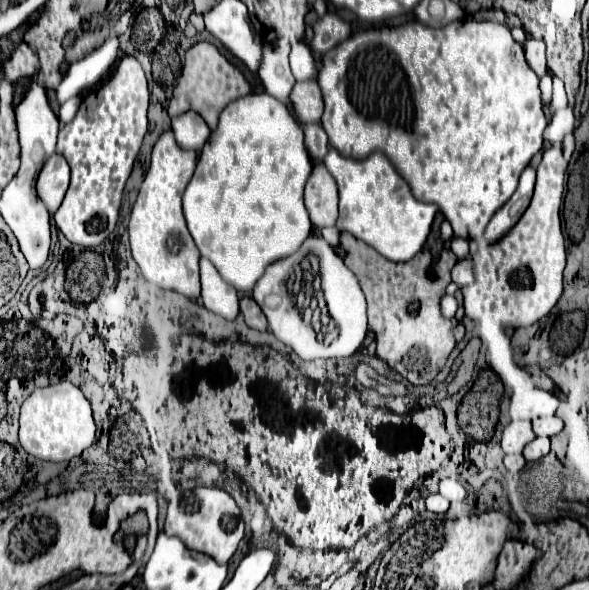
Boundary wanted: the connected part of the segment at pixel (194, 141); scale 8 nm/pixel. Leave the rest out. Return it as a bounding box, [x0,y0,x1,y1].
[171,111,211,151]

